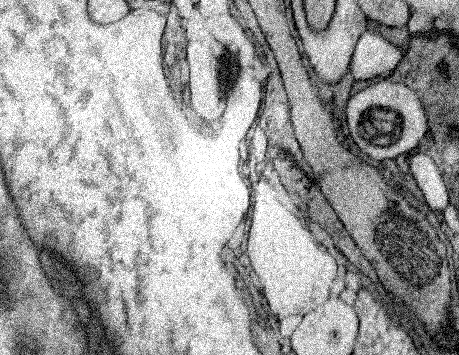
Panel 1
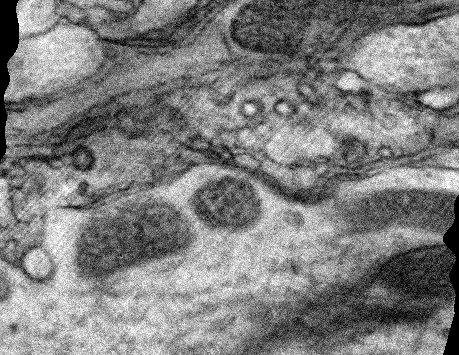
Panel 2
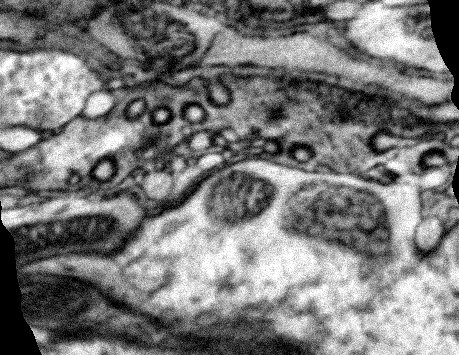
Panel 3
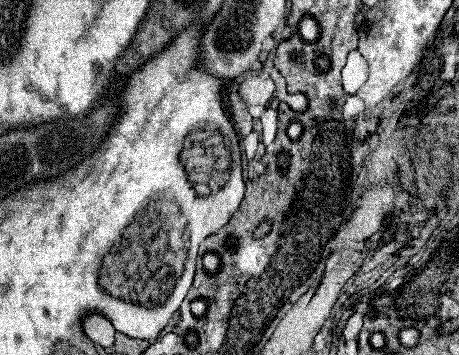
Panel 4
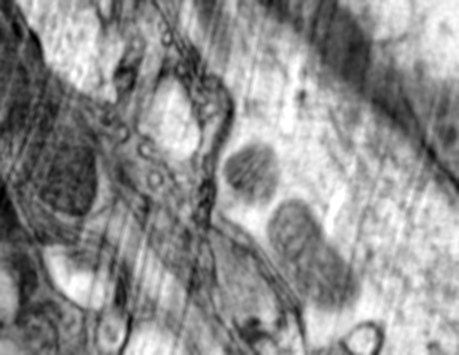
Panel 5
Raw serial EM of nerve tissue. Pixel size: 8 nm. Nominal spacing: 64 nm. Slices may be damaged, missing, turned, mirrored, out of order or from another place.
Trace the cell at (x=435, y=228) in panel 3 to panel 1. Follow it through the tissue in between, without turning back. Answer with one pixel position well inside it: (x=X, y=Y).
(x=104, y=6)

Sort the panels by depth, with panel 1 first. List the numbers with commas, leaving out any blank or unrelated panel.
1, 5, 2, 3, 4

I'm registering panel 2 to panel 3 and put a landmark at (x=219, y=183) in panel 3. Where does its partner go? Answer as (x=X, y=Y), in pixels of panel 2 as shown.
(x=243, y=188)

